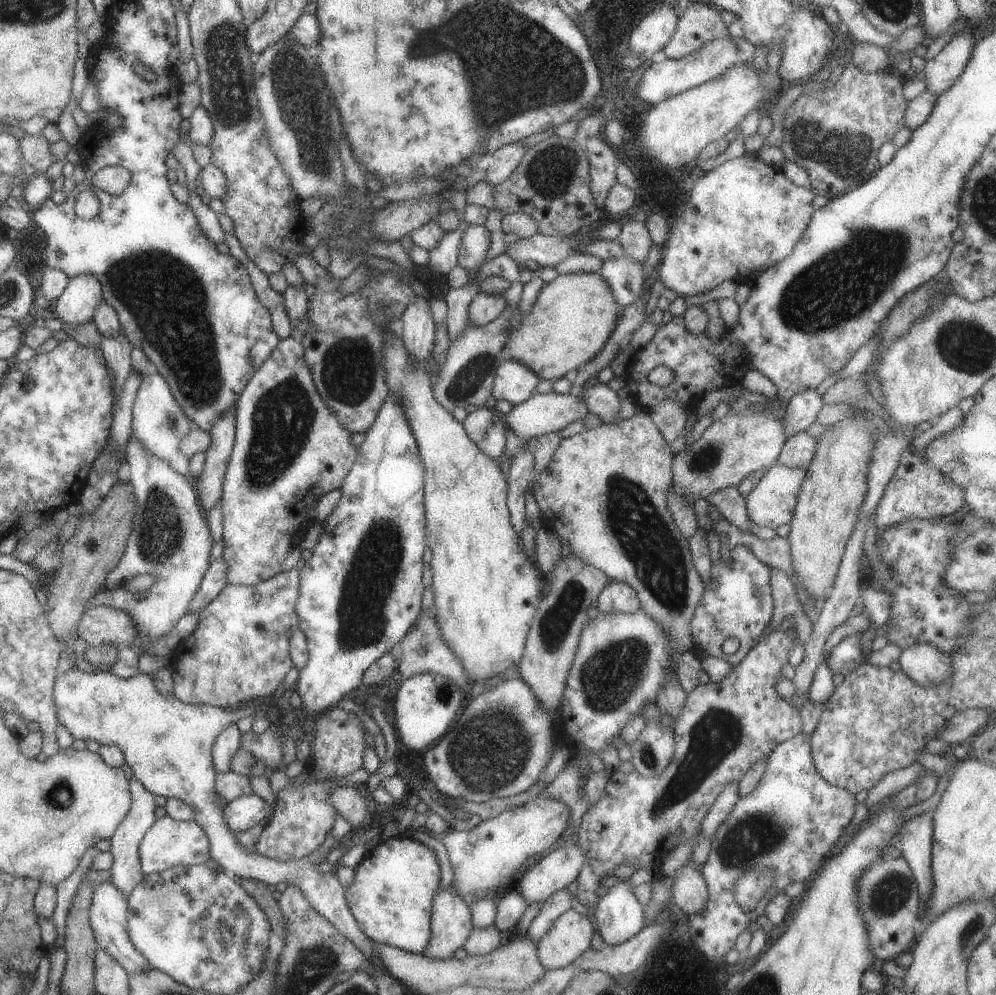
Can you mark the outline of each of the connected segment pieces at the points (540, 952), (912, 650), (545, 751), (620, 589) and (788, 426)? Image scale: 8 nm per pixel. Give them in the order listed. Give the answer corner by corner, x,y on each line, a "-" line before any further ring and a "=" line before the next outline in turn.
572,908
562,912
555,920
551,921
551,926
539,937
536,942
536,955
541,966
545,970
562,969
574,960
589,947
591,935
595,932
592,917
575,912
=
913,643
904,648
897,664
904,675
920,685
938,685
952,673
949,656
929,643
=
519,676
487,686
467,706
464,703
459,720
455,718
445,736
422,754
427,778
445,798
478,803
515,796
537,780
553,751
552,720
=
609,581
594,600
599,615
632,613
640,605
637,593
624,582
=
815,389
797,391
785,405
785,415
782,418
784,437
804,431
815,420
816,414
823,406
822,398

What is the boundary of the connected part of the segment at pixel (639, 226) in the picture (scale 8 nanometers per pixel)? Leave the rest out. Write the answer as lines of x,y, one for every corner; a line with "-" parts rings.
629,221
621,226
616,239
623,248
623,255
631,260
642,262
652,244
643,222

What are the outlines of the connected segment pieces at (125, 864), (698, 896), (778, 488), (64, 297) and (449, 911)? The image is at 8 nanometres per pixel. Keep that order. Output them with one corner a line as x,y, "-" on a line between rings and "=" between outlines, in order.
132,777
128,780
128,789
130,792
130,807
127,814
119,822
113,834
108,838
110,840
109,852
112,854
112,863
108,868
109,882
120,890
126,897
133,887
142,879
143,874
139,866
138,844
141,837
147,832
147,829
154,823
155,804
153,803
153,795
145,790
139,781
=
682,864
671,876
670,900
689,918
697,918
698,910
707,898
706,886
700,871
=
773,463
767,468
759,482
755,485
755,488
744,496
746,515
750,522
757,526
767,526
772,529
781,526
781,524
789,523
796,505
797,493
805,473
806,468
789,468
777,463
=
85,273
69,279
63,292
49,305
49,312
62,324
76,327
92,320
101,301
99,281
=
438,882
438,888
429,912
430,937
421,955
439,960
453,958
453,952
465,942
469,931
472,929
469,913
470,910
466,902
463,902
462,898
454,892
454,885
451,884
445,891
441,891

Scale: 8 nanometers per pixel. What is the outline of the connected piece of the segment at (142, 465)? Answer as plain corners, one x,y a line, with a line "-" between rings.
133,435
126,442
124,462
129,468
128,485
135,503
132,529
126,538
126,545
119,562
105,575
102,585
111,589
123,586
130,577
135,575
153,574
155,577
147,596
137,601
130,610
125,610
135,629
134,639
127,646
141,646
145,638
153,642
167,634
177,620
186,614
188,602
209,566
207,559
213,542
203,510
198,506
200,502
194,484
189,477
175,472
165,459
158,459
150,452
144,451
143,445

